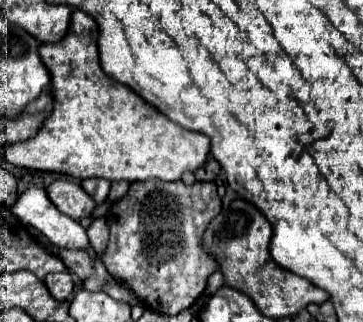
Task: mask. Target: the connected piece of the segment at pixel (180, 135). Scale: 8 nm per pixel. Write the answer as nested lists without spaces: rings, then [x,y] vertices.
[[[76,9],[72,11],[66,37],[60,39],[58,43],[42,43],[38,47],[38,55],[52,77],[54,107],[46,117],[46,123],[42,123],[42,131],[38,131],[34,139],[10,143],[4,147],[4,157],[8,159],[8,163],[36,171],[64,173],[76,179],[104,177],[108,181],[124,179],[130,183],[152,177],[162,181],[174,181],[180,179],[184,171],[196,171],[198,167],[202,167],[210,151],[210,139],[202,133],[194,133],[172,123],[168,117],[164,117],[152,105],[148,105],[142,97],[138,97],[130,87],[120,85],[118,81],[108,77],[100,67],[96,41],[98,41],[96,21],[84,11]]]

